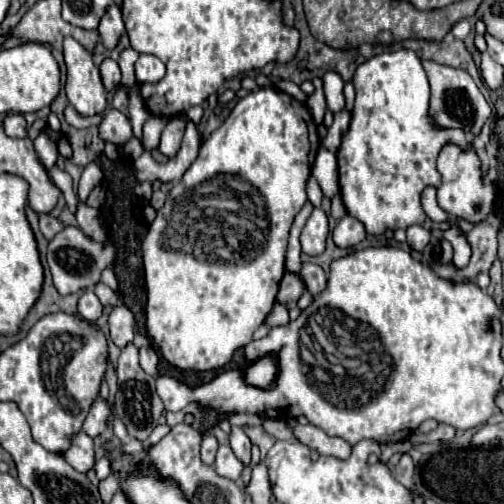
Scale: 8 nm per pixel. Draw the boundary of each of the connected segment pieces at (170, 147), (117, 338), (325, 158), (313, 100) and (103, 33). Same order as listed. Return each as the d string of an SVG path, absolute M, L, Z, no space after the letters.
M173 118L171 122L167 122L167 126L163 128L161 132L161 142L157 146L157 150L165 156L175 156L177 154L177 148L181 144L181 136L183 136L183 130L185 130L185 124L179 120L179 118Z
M119 302L113 308L113 312L109 314L109 330L111 330L111 340L119 348L125 348L125 344L129 344L133 340L133 336L135 336L135 318L123 302Z
M321 148L315 164L313 164L313 176L319 182L321 190L325 196L335 196L339 192L339 184L337 184L337 158L331 150Z
M313 78L311 80L313 86L315 86L315 92L307 98L307 106L315 118L317 124L323 122L323 114L325 114L325 108L327 108L327 102L325 102L325 94L323 94L323 80L321 78Z
M111 6L105 12L105 16L101 18L101 24L99 24L99 36L101 36L103 46L113 50L119 44L123 30L125 30L125 24L123 24L123 18L121 18L121 10L117 6Z

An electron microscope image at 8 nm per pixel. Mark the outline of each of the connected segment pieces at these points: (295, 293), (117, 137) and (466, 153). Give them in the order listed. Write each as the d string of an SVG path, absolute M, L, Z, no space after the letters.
M285 272L283 280L279 284L277 302L283 302L283 304L297 302L303 292L305 292L305 282L303 282L301 274L299 272Z
M107 108L105 116L103 116L103 122L99 124L99 136L105 142L125 144L133 136L129 118L123 112L115 110L115 108Z
M453 142L445 144L437 158L437 170L441 174L441 188L437 190L437 202L439 206L451 216L451 218L463 218L471 224L481 224L487 220L489 214L495 212L495 184L487 182L481 170L481 160L473 146L461 148Z

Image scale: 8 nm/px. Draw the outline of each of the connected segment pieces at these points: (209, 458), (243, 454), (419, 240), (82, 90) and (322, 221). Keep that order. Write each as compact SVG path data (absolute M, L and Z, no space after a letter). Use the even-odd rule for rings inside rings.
M207 434L203 438L203 444L201 444L201 458L207 462L207 464L213 464L215 460L215 454L217 454L217 448L219 448L219 442L213 434Z
M231 426L229 444L231 444L235 456L237 456L243 464L249 464L249 460L251 460L251 440L249 440L249 436L247 436L239 426Z
M411 226L407 230L407 244L417 252L421 252L429 244L429 238L431 238L431 232L425 226Z
M65 36L63 56L67 64L65 90L71 106L83 116L101 114L107 106L107 100L99 68L93 62L93 54L75 38Z
M315 208L307 220L307 224L303 226L301 232L301 248L305 254L309 256L317 256L325 250L325 238L329 234L329 226L327 226L327 216L321 208Z

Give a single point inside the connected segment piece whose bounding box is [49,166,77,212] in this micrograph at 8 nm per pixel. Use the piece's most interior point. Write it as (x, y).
(62, 179)

